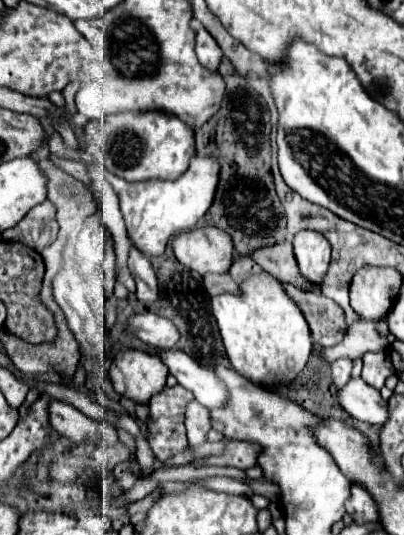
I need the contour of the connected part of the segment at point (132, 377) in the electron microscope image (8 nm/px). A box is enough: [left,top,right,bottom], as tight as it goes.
[108,349,168,403]

